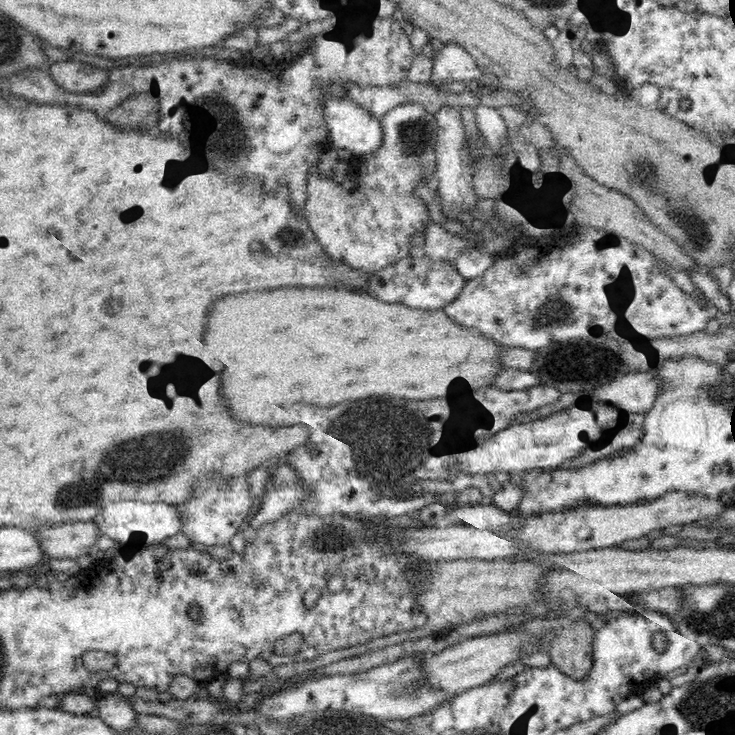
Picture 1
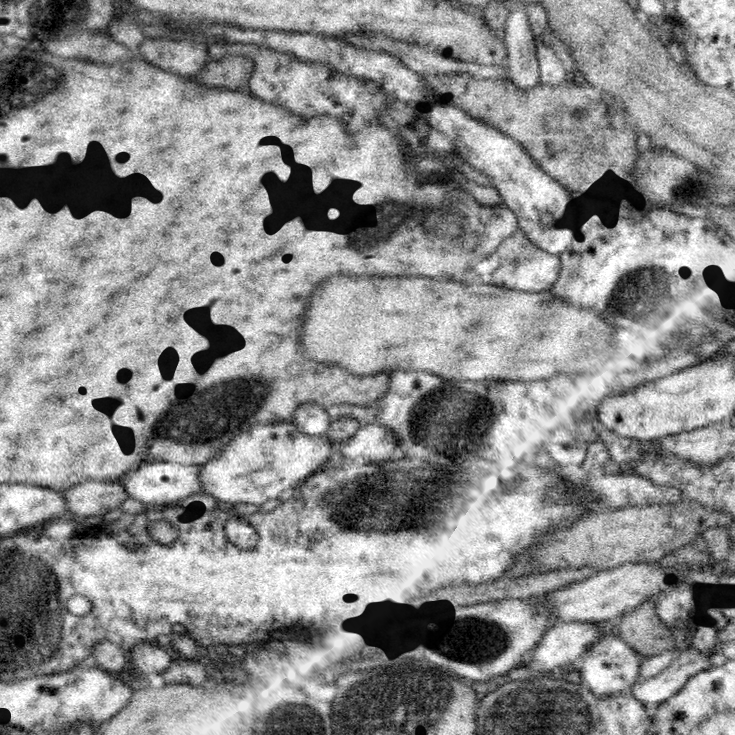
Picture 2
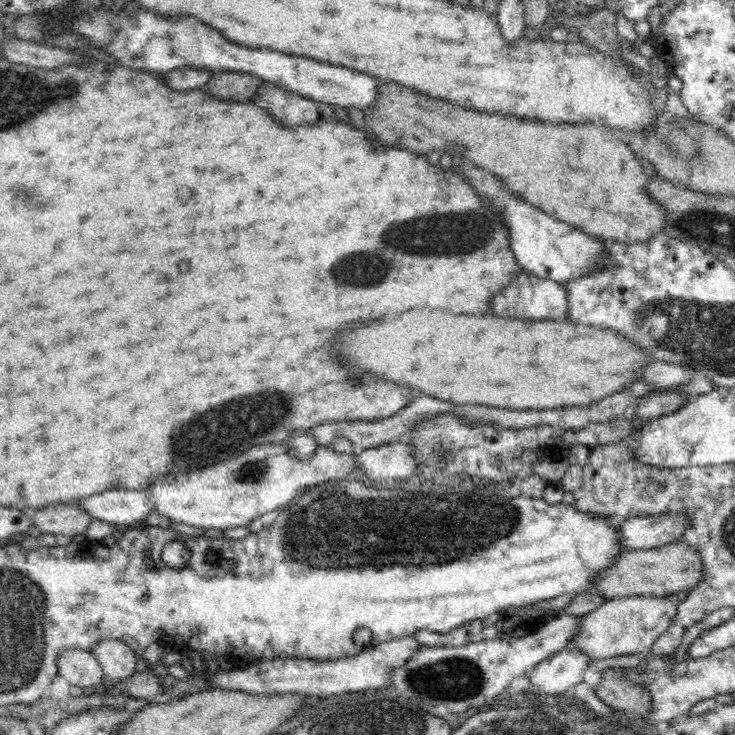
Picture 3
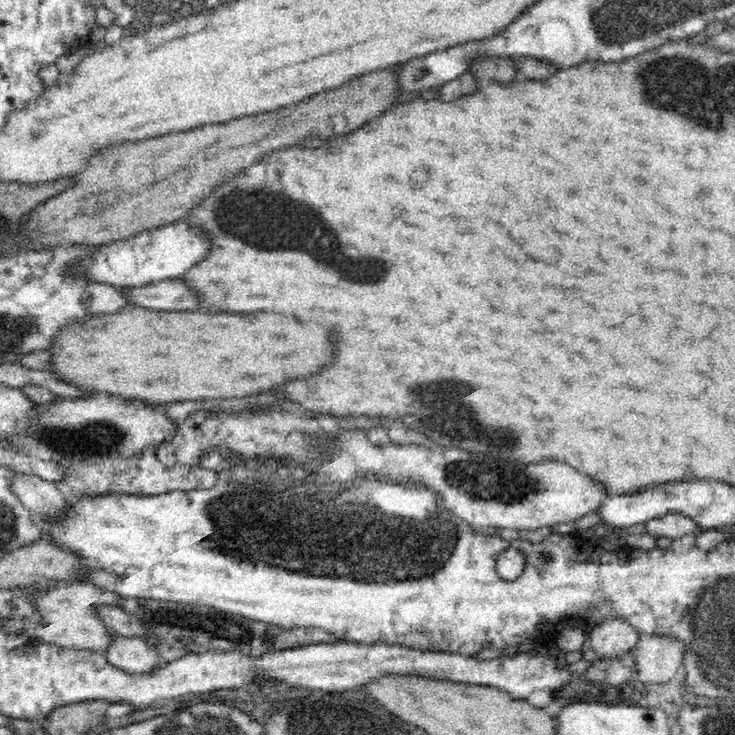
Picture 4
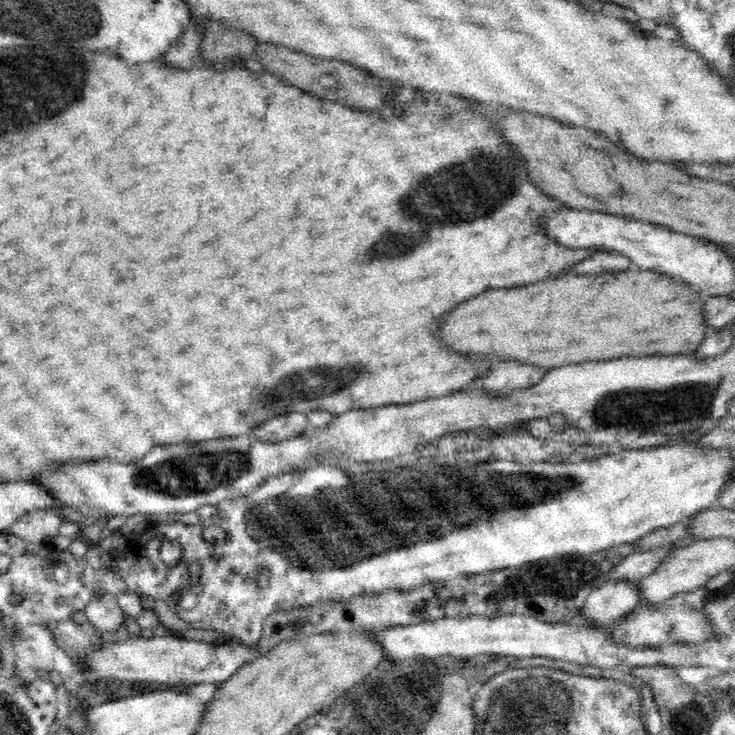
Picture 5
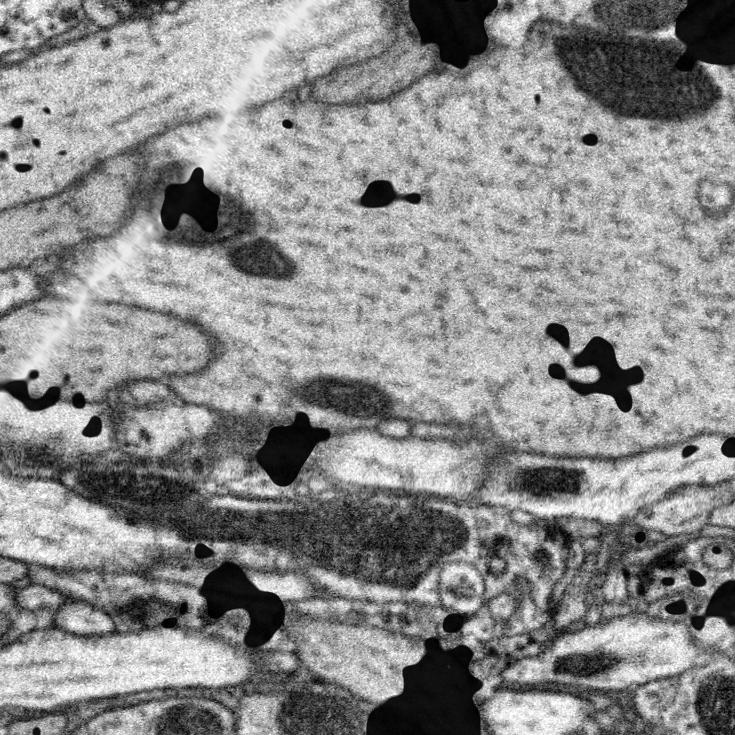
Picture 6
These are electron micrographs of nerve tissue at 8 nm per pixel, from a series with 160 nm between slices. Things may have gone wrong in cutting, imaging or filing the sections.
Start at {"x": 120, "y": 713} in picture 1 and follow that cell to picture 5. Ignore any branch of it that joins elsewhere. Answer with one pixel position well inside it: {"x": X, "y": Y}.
{"x": 104, "y": 613}

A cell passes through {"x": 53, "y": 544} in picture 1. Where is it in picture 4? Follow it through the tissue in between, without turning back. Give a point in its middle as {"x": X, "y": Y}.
{"x": 670, "y": 526}

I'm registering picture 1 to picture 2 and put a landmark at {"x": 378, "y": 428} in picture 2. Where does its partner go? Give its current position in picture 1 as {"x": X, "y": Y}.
{"x": 332, "y": 463}

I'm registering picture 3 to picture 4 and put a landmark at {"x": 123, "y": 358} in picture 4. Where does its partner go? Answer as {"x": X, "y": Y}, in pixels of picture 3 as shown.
{"x": 620, "y": 363}

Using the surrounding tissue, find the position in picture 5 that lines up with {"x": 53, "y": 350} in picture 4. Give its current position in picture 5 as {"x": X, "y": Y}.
{"x": 660, "y": 317}

